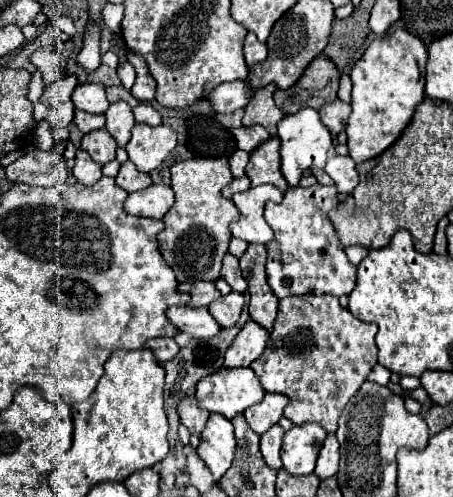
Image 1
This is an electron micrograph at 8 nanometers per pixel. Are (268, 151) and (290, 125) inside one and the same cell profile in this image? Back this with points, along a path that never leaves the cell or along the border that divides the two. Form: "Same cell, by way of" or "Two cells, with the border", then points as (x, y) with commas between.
Two cells, with the border (277, 136), (279, 137), (281, 143), (281, 172), (283, 173), (283, 176), (285, 177), (285, 180), (287, 180), (287, 182), (289, 183), (290, 187)

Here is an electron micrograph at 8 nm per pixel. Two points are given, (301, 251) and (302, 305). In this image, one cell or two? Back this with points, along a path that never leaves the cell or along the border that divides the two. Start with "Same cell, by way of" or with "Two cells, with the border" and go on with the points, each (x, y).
Two cells, with the border (279, 300), (288, 297), (297, 297), (304, 295), (314, 296), (332, 294), (333, 296), (340, 297)

